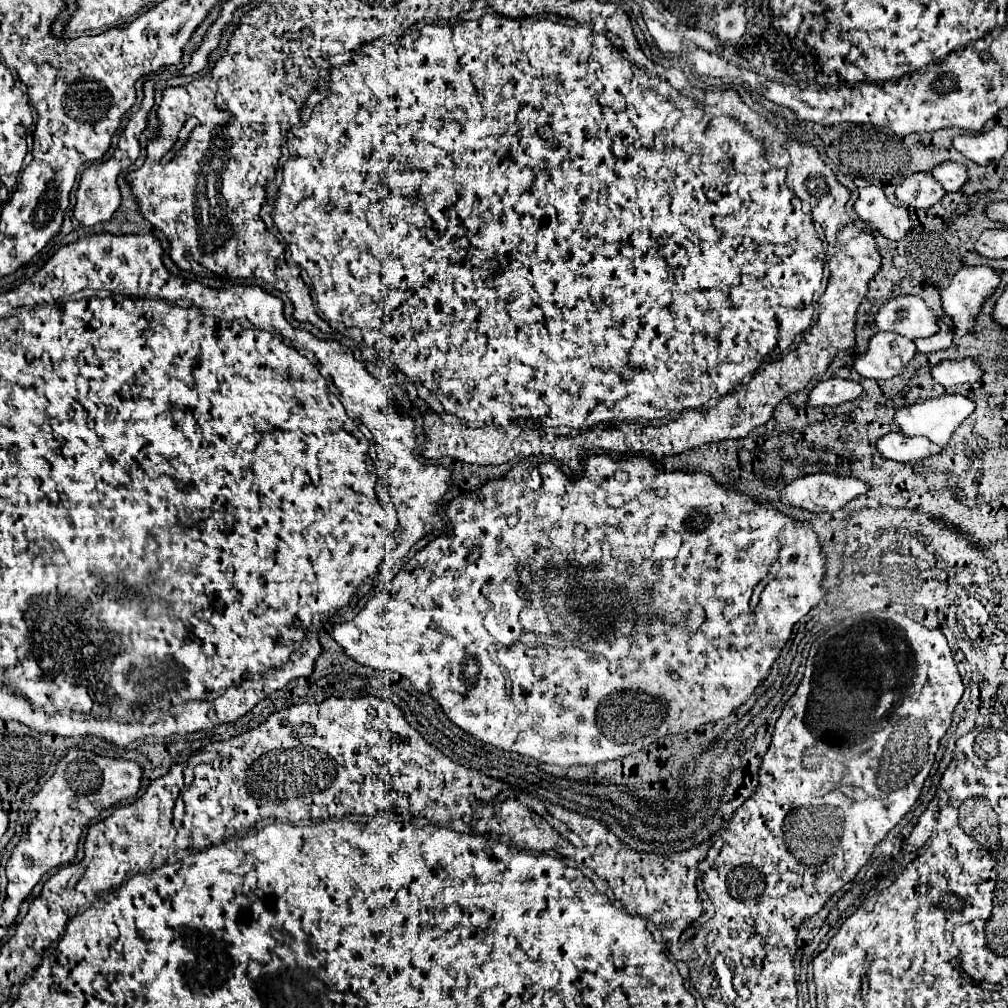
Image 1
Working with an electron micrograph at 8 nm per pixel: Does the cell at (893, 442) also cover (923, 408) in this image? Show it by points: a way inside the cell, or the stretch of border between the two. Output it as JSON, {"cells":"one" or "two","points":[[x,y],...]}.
{"cells":"two","points":[[900,432],[902,435],[907,435],[910,437],[922,436],[928,438],[930,441],[932,441],[932,443],[935,443],[937,446],[943,448]]}

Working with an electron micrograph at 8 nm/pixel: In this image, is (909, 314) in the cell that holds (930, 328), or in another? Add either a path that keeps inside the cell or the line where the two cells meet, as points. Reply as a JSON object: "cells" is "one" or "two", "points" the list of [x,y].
{"cells":"one","points":[[917,324]]}

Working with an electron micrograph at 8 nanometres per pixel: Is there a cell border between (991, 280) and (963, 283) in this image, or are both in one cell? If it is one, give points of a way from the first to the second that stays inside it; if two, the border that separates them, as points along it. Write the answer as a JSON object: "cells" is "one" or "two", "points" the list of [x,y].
{"cells":"one","points":[[977,281]]}

